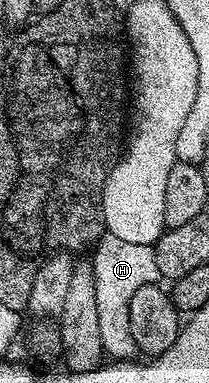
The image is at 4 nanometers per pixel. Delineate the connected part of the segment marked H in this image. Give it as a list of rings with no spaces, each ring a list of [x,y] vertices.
[[[105,234],[95,244],[96,252],[90,256],[94,273],[94,293],[97,297],[98,329],[102,335],[105,356],[112,361],[132,361],[138,352],[134,345],[134,337],[130,337],[130,321],[128,306],[130,297],[142,289],[142,285],[161,282],[155,246],[133,245],[130,241],[122,241],[119,237]]]

